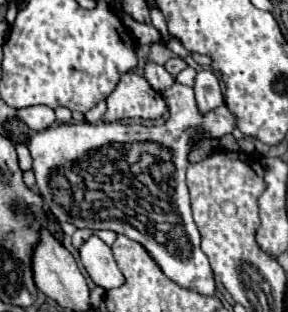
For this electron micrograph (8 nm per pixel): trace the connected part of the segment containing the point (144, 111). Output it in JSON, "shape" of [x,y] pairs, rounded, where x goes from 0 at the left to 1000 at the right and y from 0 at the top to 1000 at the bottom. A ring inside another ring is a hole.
{"shape":[[[434,234],[372,324],[372,362],[358,388],[406,388],[448,375],[545,381],[573,362],[580,337],[566,311],[524,285],[524,272],[476,234]]]}

